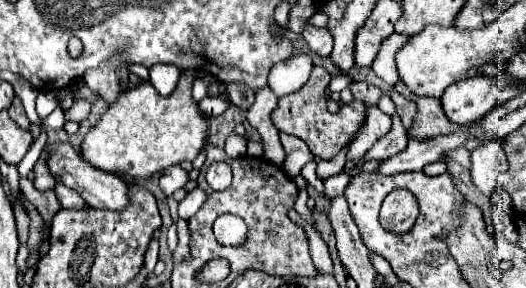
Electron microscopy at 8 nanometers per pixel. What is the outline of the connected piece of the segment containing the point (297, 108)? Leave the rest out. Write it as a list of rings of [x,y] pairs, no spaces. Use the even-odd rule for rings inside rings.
[[[315,67],[309,83],[305,87],[301,87],[299,91],[281,97],[277,109],[273,111],[273,125],[279,131],[285,131],[289,135],[303,139],[309,145],[311,153],[325,161],[333,159],[337,153],[347,149],[351,145],[351,141],[355,139],[355,133],[361,129],[361,125],[367,119],[365,105],[357,99],[353,99],[349,105],[343,105],[337,113],[329,113],[327,103],[325,103],[327,85],[329,85],[329,71],[325,71],[323,67]]]

